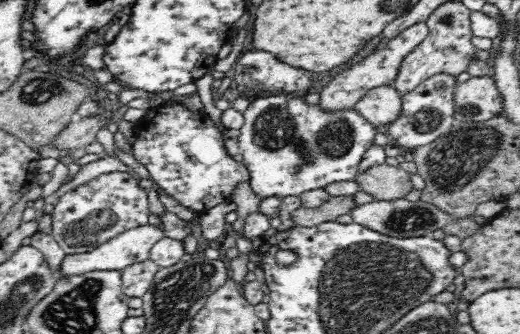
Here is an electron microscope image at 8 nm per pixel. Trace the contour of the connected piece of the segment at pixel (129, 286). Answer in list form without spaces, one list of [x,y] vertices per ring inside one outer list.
[[[149,258],[124,268],[121,271],[123,293],[130,298],[142,299],[144,295],[147,295],[159,270],[157,264]]]

